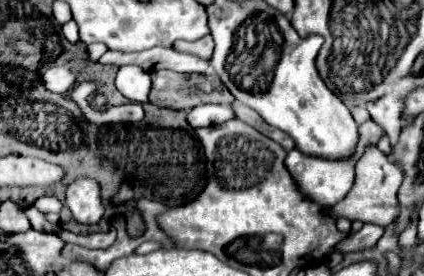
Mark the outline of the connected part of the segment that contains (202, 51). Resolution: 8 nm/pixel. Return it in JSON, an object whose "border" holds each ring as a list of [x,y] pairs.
{"border":[[[210,35],[194,41],[194,43],[188,43],[188,41],[176,41],[174,43],[174,49],[178,51],[186,51],[186,53],[192,53],[192,55],[198,55],[198,57],[204,57],[204,59],[210,59],[212,57],[212,49],[214,49],[214,41]]]}

